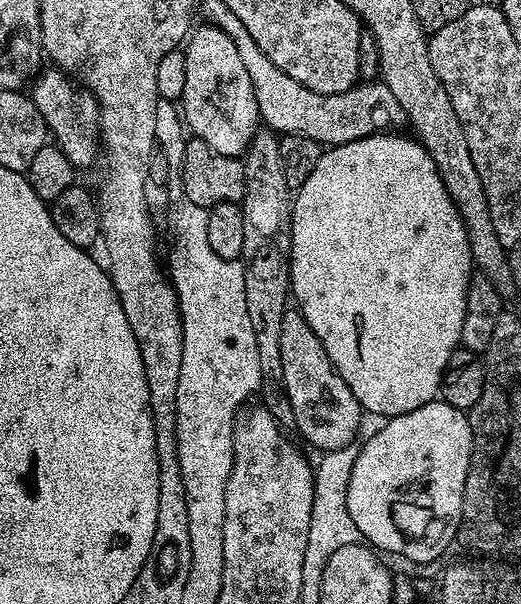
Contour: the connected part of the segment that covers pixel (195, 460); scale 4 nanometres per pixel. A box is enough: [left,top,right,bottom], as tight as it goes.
[155,100,261,521]

